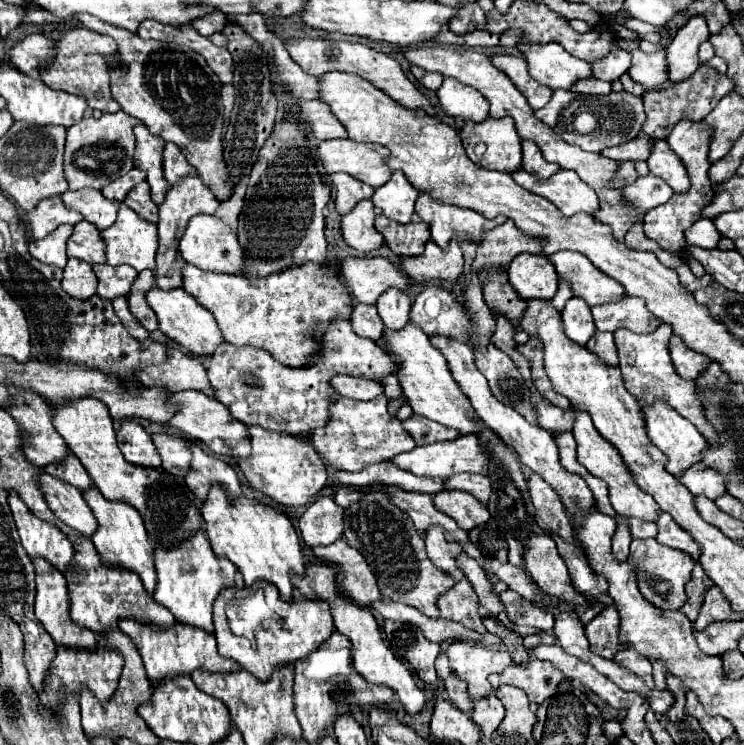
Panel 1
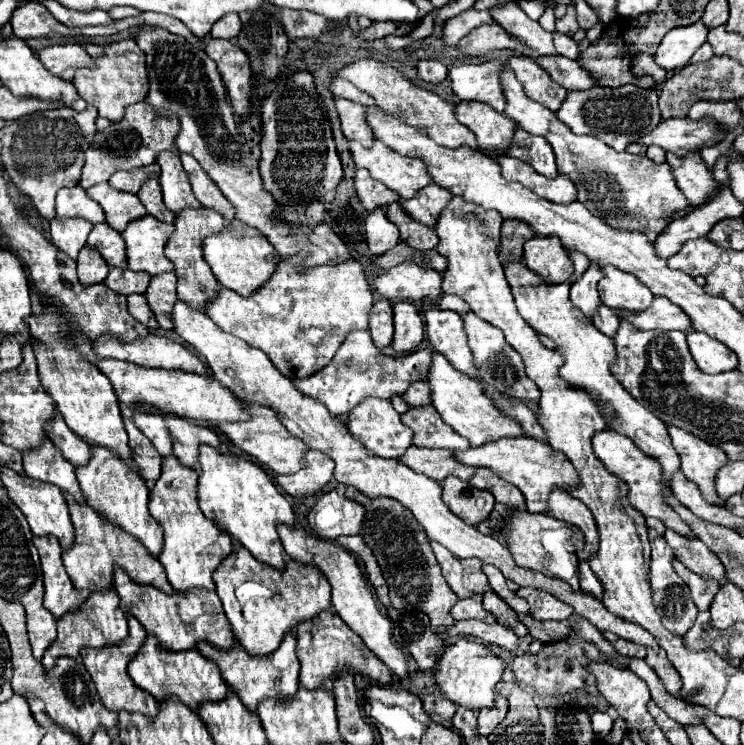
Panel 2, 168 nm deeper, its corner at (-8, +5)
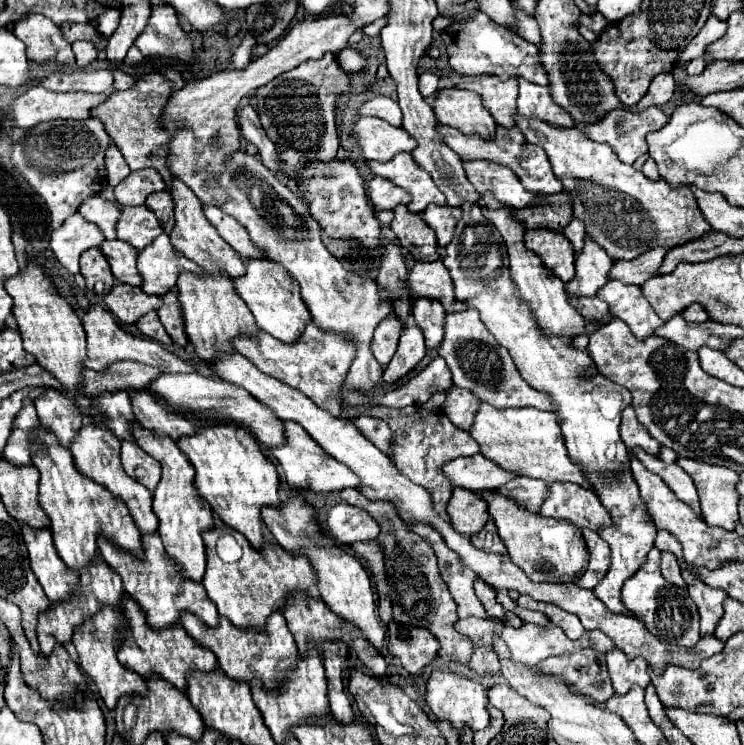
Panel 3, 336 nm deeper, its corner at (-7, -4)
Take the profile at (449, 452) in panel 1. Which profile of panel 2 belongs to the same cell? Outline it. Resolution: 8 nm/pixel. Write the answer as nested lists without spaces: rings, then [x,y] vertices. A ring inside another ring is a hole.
[[[506,437],[506,439],[488,441],[480,447],[456,451],[454,459],[458,459],[464,465],[486,467],[494,475],[502,477],[504,481],[514,483],[522,491],[528,511],[532,511],[532,513],[544,513],[544,507],[548,501],[548,491],[552,491],[552,487],[564,489],[566,485],[576,485],[576,469],[568,463],[568,459],[564,459],[562,455],[556,455],[556,451],[552,451],[550,445],[544,445],[544,443],[540,443],[536,439],[528,439],[528,437]]]

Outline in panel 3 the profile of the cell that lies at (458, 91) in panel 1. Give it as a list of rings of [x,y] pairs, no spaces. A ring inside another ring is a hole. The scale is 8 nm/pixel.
[[[483,76],[475,82],[461,82],[459,88],[473,90],[483,98],[485,108],[493,114],[499,126],[513,128],[517,114],[517,78],[501,82],[497,76]]]

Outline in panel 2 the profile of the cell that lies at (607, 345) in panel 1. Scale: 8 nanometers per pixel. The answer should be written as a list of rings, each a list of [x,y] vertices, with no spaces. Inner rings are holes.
[[[600,305],[600,311],[596,311],[596,319],[592,319],[592,323],[600,333],[604,333],[610,339],[616,337],[616,331],[620,327],[620,319],[616,319],[614,311],[606,305]]]

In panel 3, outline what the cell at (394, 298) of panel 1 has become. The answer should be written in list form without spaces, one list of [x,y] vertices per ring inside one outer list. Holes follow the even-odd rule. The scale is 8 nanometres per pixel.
[[[405,326],[401,340],[399,340],[399,348],[397,348],[391,364],[383,372],[383,380],[387,384],[401,380],[423,360],[423,356],[425,356],[423,334],[419,332],[417,326]]]

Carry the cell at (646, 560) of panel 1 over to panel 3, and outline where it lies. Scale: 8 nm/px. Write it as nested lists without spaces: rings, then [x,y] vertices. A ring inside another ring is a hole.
[[[657,548],[649,550],[647,562],[631,576],[621,590],[621,600],[629,612],[639,616],[651,634],[655,634],[665,644],[677,644],[683,648],[693,648],[699,642],[699,616],[695,612],[693,600],[687,596],[687,590],[667,584],[661,570],[661,552]]]

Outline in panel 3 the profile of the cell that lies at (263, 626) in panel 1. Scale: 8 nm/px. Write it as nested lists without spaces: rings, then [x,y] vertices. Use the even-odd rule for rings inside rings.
[[[223,526],[203,532],[205,548],[207,548],[207,570],[203,576],[203,586],[207,588],[209,598],[215,602],[221,616],[227,616],[239,628],[265,628],[265,620],[275,610],[283,610],[285,596],[291,592],[315,594],[317,580],[315,572],[305,554],[291,554],[283,550],[277,542],[263,542],[261,550],[255,550],[245,536],[239,536],[237,542],[243,546],[243,556],[235,564],[223,562],[215,552],[215,540],[221,534],[235,534],[235,530]]]

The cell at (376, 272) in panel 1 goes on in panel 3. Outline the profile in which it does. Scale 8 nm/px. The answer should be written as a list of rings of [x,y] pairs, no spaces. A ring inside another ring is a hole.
[[[443,260],[417,262],[409,276],[409,290],[411,290],[413,298],[417,298],[417,296],[435,298],[445,306],[445,310],[451,310],[451,312],[467,308],[463,302],[459,302],[455,298],[453,280],[451,280],[447,268],[443,266]]]

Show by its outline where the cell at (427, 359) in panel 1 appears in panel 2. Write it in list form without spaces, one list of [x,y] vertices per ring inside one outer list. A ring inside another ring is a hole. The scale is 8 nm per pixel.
[[[438,351],[432,353],[432,365],[428,369],[426,383],[430,385],[432,405],[440,413],[442,421],[448,423],[458,435],[468,439],[472,447],[478,447],[480,443],[486,443],[488,439],[524,435],[518,423],[512,423],[512,419],[508,419],[506,415],[500,415],[500,411],[492,407],[492,401],[480,391],[480,385],[474,385],[472,379],[468,379],[466,375],[460,375],[460,371],[456,371],[448,363],[448,359]]]

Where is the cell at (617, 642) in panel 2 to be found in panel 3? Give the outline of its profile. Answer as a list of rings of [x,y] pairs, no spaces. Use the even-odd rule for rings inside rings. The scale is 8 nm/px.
[[[615,650],[607,654],[607,670],[615,688],[615,694],[627,694],[633,684],[639,684],[645,688],[649,684],[649,672],[647,662],[643,658],[635,658],[627,662],[623,652]]]

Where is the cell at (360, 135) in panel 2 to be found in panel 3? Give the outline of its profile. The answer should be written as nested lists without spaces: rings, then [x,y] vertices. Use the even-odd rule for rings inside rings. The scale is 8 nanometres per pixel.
[[[361,116],[355,122],[353,132],[357,134],[357,140],[363,148],[363,156],[367,160],[387,162],[395,154],[411,152],[417,146],[417,142],[403,128],[395,128],[371,116]]]

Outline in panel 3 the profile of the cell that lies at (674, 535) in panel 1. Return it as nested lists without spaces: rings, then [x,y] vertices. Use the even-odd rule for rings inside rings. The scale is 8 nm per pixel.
[[[683,568],[683,580],[687,582],[689,596],[693,598],[701,618],[701,636],[711,636],[723,616],[723,600],[727,594],[699,582],[699,578],[689,568]]]

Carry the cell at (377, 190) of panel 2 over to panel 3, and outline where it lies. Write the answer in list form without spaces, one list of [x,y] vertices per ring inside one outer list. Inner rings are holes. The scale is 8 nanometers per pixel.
[[[375,176],[369,184],[369,198],[377,210],[393,210],[399,204],[409,204],[411,194],[387,178]]]

